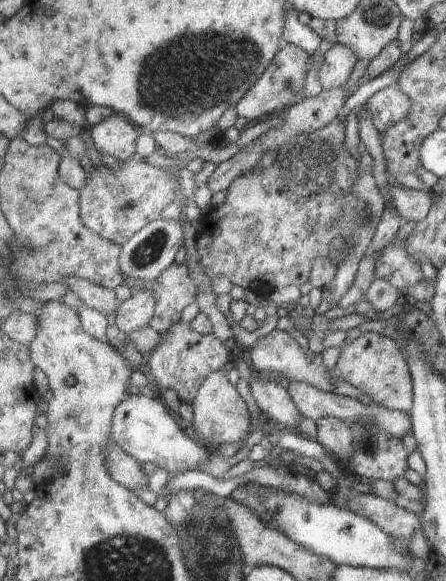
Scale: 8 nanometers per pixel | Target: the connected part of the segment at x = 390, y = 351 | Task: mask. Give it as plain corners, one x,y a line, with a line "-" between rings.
365,332
352,343
343,344
329,356
339,377
371,397
377,404
395,411
411,412
414,385
406,357
397,341
386,333

